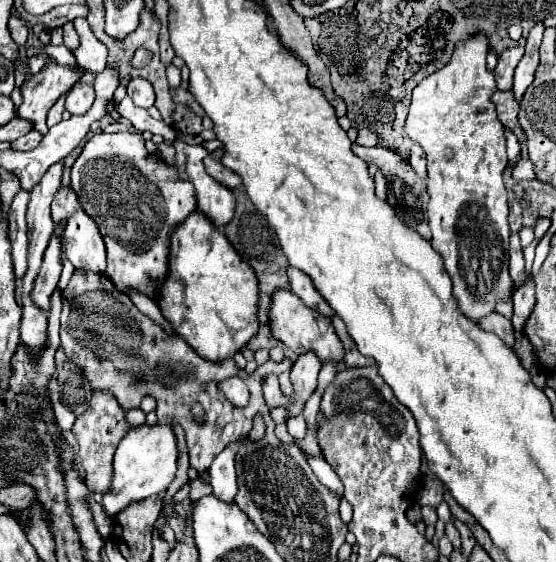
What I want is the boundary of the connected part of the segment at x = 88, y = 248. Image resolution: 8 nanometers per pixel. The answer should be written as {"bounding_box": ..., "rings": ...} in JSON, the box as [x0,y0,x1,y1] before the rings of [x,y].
{"bounding_box":[63,210,105,274],"rings":[[[79,210],[69,218],[63,232],[63,246],[65,256],[71,260],[75,268],[105,274],[105,242],[101,238],[97,224],[85,214],[85,210]]]}

